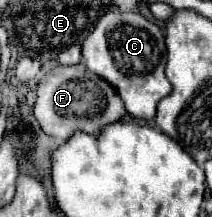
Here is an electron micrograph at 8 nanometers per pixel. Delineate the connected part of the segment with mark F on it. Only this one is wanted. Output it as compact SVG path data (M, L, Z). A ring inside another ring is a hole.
M84 64L76 66L56 66L50 70L38 84L36 102L34 102L34 118L40 122L42 130L48 136L64 142L74 130L84 130L88 134L98 134L104 124L112 124L126 116L120 96L116 96L114 88L88 72Z

